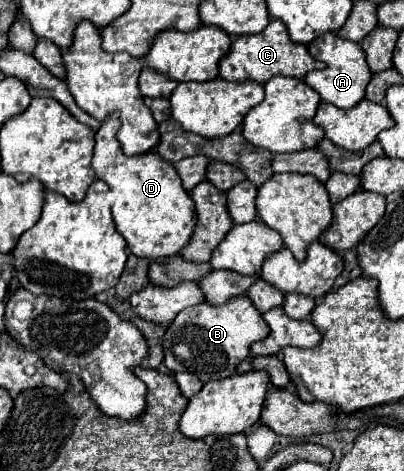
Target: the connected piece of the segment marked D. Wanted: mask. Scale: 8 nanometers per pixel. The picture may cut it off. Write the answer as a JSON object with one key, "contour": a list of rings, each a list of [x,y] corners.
{"contour":[[[111,114],[95,134],[97,144],[93,154],[93,170],[97,178],[107,182],[107,186],[115,194],[115,228],[125,238],[131,254],[147,258],[151,262],[163,262],[171,256],[177,256],[191,240],[193,228],[197,224],[195,204],[191,196],[183,190],[181,178],[177,176],[173,164],[165,162],[155,152],[147,152],[141,156],[125,156],[117,140],[117,130],[119,116]]]}

